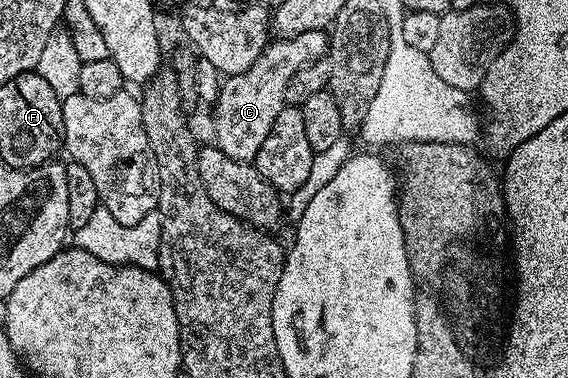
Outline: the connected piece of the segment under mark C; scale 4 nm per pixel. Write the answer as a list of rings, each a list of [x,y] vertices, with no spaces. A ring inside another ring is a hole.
[[[307,30],[307,34],[295,34],[288,38],[277,38],[266,47],[265,53],[234,76],[225,76],[217,100],[211,105],[213,112],[213,136],[215,146],[227,154],[227,158],[256,161],[259,146],[263,146],[275,118],[287,107],[287,86],[299,70],[299,66],[322,59],[328,53],[329,38],[322,30]]]

